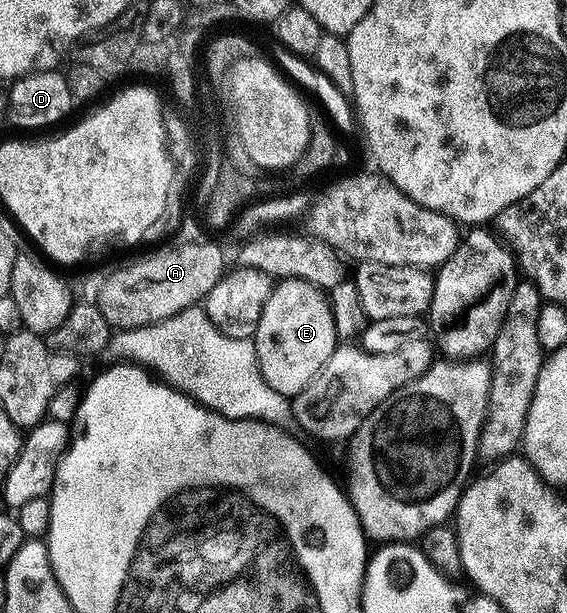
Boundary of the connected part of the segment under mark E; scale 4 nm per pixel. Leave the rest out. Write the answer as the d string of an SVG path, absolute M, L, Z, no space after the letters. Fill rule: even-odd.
M280 279L272 287L269 302L265 302L265 310L261 310L261 322L257 322L253 339L263 380L269 382L269 386L273 386L277 394L293 398L298 392L305 390L305 386L309 386L309 382L318 374L321 366L325 366L337 347L335 323L324 293L309 281Z

